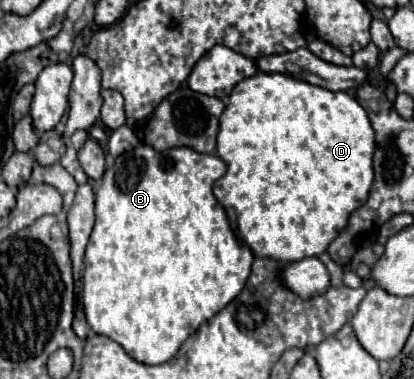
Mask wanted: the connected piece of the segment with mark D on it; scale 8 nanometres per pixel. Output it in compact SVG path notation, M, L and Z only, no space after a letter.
M255 73L253 77L247 77L239 81L233 87L233 93L229 97L229 105L225 107L223 115L219 117L219 133L217 133L217 155L227 163L227 173L215 181L213 195L217 201L225 207L231 229L239 233L239 237L249 245L253 255L257 257L271 257L283 263L295 263L305 257L317 257L321 255L327 245L339 235L339 231L347 225L347 219L351 211L359 209L369 195L371 183L373 183L373 151L375 151L375 131L371 127L371 121L367 117L367 111L357 103L357 99L345 91L327 91L323 87L315 87L307 81L285 77L279 73Z

